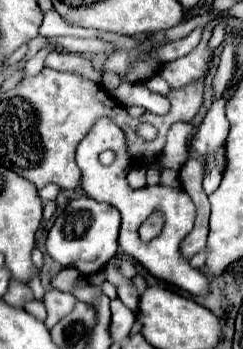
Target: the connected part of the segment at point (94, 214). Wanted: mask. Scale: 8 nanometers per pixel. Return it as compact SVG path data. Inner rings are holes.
M87 196L69 200L67 208L57 216L55 224L47 234L47 254L63 268L75 268L81 272L81 276L93 276L105 268L111 256L117 254L119 224L121 216L109 204L101 204Z

